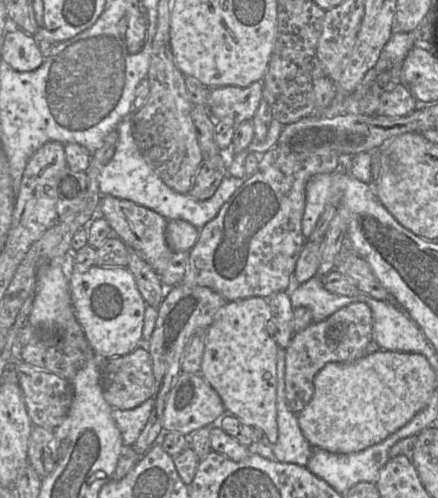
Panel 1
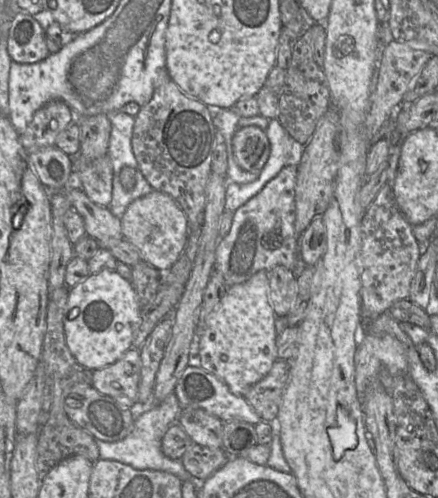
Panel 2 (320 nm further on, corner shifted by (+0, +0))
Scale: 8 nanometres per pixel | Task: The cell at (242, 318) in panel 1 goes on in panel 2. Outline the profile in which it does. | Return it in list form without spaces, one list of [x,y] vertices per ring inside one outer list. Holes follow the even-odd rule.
[[[260,270],[247,281],[228,287],[223,298],[207,316],[199,335],[200,367],[221,380],[233,394],[245,397],[246,392],[268,374],[277,360],[275,319],[268,271]]]

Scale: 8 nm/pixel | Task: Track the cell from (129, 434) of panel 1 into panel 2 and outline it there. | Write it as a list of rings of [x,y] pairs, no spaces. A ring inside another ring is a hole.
[[[174,393],[168,395],[163,401],[155,403],[151,409],[139,417],[135,417],[133,429],[124,439],[117,442],[96,441],[100,459],[118,461],[137,470],[167,472],[175,475],[182,482],[193,480],[180,460],[172,460],[166,457],[161,449],[163,436],[170,426],[178,423],[180,409]]]

